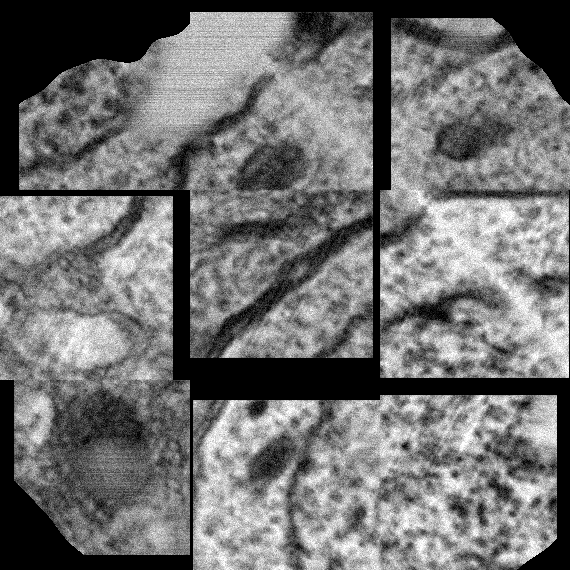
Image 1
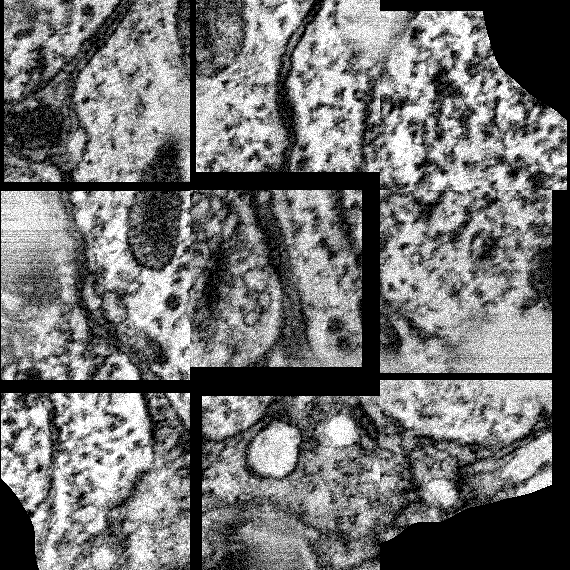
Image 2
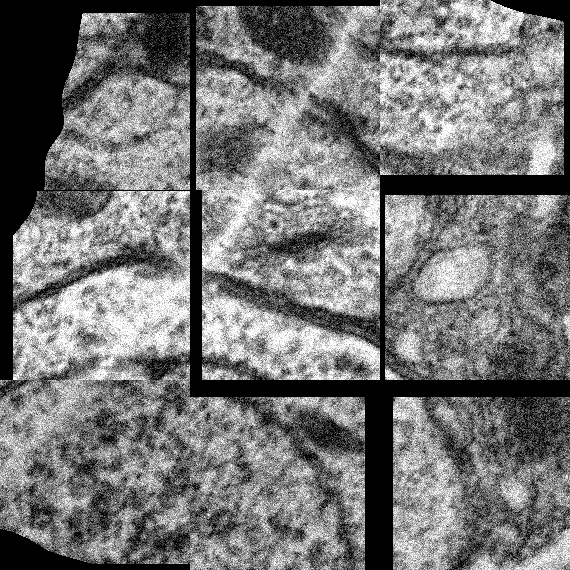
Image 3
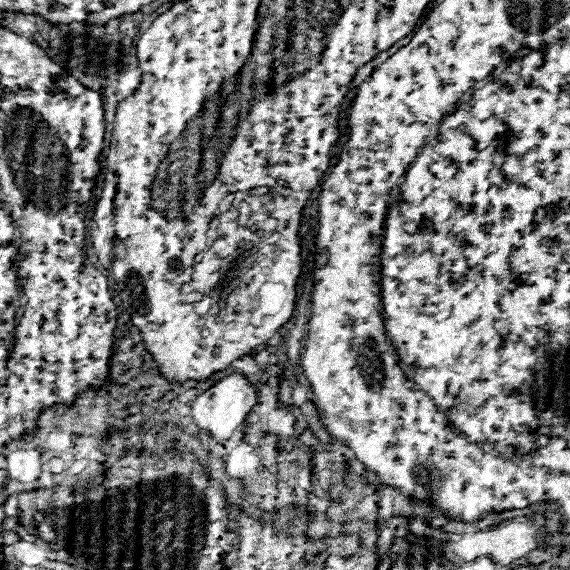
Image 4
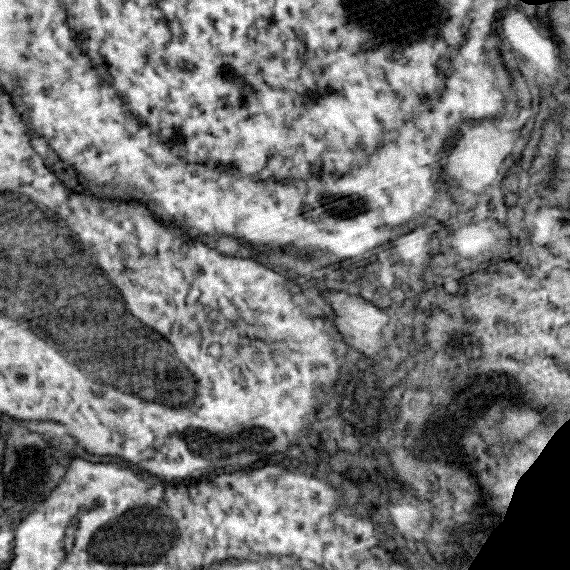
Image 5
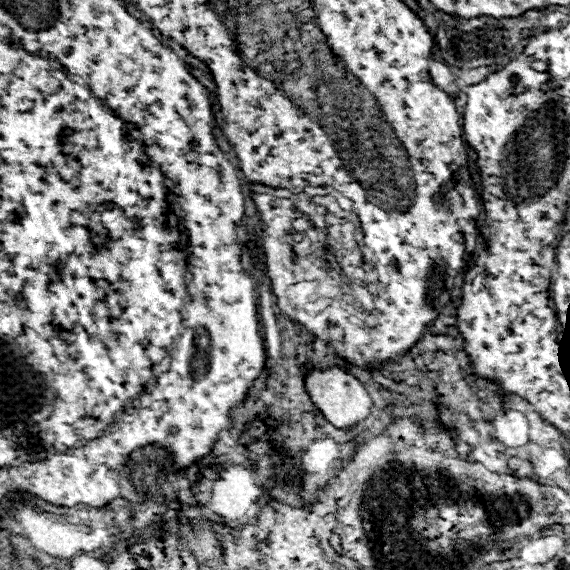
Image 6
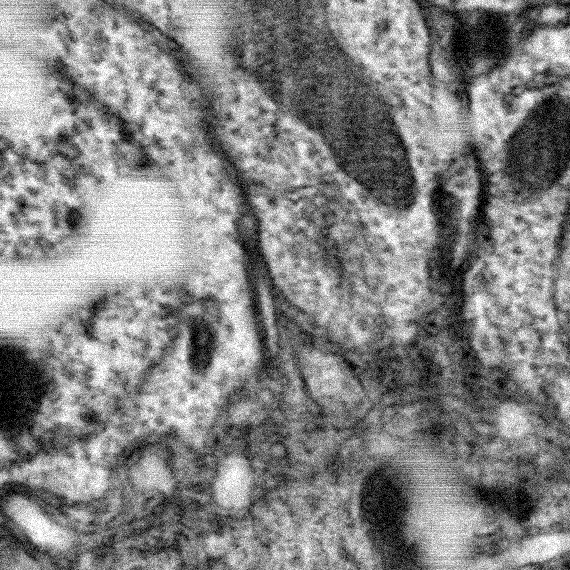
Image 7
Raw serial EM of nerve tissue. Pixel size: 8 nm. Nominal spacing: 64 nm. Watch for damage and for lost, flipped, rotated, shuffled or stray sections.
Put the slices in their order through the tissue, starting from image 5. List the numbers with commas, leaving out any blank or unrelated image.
5, 7, 6, 4, 2, 3, 1

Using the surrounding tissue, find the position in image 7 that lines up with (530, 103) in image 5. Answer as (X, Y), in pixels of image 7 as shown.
(93, 523)

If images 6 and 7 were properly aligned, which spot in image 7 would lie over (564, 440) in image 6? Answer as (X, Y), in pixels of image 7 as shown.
(564, 440)

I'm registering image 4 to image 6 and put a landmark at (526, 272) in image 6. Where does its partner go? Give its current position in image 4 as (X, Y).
(43, 272)

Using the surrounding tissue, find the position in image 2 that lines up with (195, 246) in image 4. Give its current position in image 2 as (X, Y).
(187, 278)

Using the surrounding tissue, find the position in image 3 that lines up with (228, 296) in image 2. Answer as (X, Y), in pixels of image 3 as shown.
(316, 255)

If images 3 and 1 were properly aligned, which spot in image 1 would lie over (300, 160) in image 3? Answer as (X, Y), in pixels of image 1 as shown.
(218, 182)

